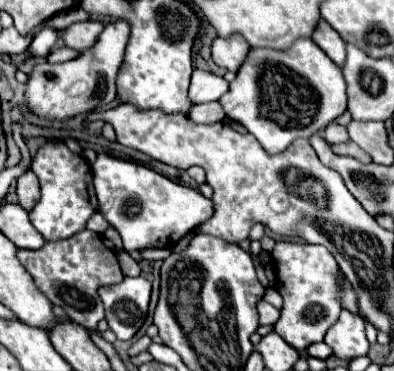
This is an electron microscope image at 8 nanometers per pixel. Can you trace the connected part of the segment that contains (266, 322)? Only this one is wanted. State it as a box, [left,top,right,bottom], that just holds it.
[258,302,280,326]

